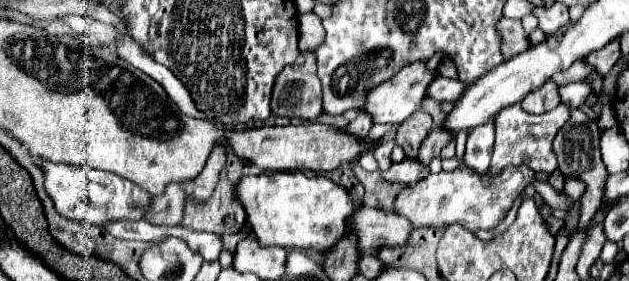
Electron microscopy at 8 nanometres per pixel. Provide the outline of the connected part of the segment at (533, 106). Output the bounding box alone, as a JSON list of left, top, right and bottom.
[522,80,560,114]

